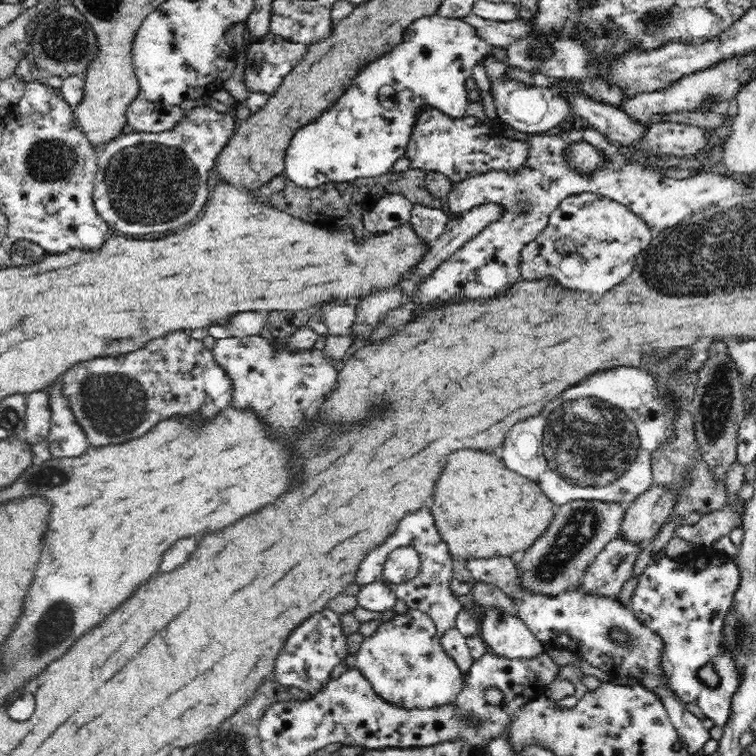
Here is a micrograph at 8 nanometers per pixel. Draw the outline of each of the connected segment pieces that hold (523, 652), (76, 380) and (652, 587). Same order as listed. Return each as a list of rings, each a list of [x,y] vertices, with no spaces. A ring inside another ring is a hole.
[[[483,608],[479,630],[490,652],[502,658],[531,659],[544,653],[543,642],[508,609]]]
[[[176,331],[165,334],[160,338],[154,338],[154,340],[148,341],[141,350],[136,350],[132,353],[118,356],[110,355],[106,358],[98,358],[74,364],[72,368],[69,368],[60,376],[60,382],[66,398],[69,399],[70,409],[73,410],[78,425],[85,430],[92,447],[117,445],[122,444],[122,442],[128,442],[132,440],[132,438],[140,438],[140,436],[146,434],[150,428],[154,428],[160,420],[167,420],[176,415],[192,416],[192,414],[206,414],[206,418],[210,418],[210,414],[219,414],[219,411],[221,411],[223,407],[230,405],[233,397],[233,383],[230,377],[226,375],[226,371],[216,362],[213,353],[204,348],[203,342],[192,338],[187,331]]]
[[[697,546],[687,556],[677,559],[659,558],[655,564],[644,569],[637,579],[634,594],[629,600],[633,615],[656,633],[663,642],[659,662],[659,684],[668,688],[680,702],[696,704],[716,726],[724,726],[730,718],[733,694],[738,688],[733,651],[728,652],[725,620],[734,604],[734,596],[741,585],[740,569],[735,562],[725,558],[707,546]]]

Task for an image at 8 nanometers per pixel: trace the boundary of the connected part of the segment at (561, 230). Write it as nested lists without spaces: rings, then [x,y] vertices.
[[[580,193],[562,199],[550,213],[547,225],[532,242],[526,243],[520,251],[521,280],[536,281],[552,278],[562,282],[568,290],[586,290],[594,294],[604,294],[618,286],[626,278],[636,262],[636,258],[653,239],[653,229],[640,215],[614,199],[596,193]]]

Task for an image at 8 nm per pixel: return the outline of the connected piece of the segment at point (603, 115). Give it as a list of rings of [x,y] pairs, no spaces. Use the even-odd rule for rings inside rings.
[[[559,93],[560,98],[569,102],[571,113],[576,116],[577,123],[601,132],[609,142],[619,142],[620,145],[634,143],[643,137],[647,124],[642,124],[630,118],[618,106],[613,107],[588,97],[581,93]]]

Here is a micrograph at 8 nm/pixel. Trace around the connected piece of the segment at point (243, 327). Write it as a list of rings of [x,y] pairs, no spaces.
[[[248,312],[248,314],[238,314],[224,324],[212,326],[208,328],[210,336],[216,340],[221,338],[238,337],[242,338],[250,335],[258,335],[259,332],[266,326],[266,318],[262,318],[260,312]]]

